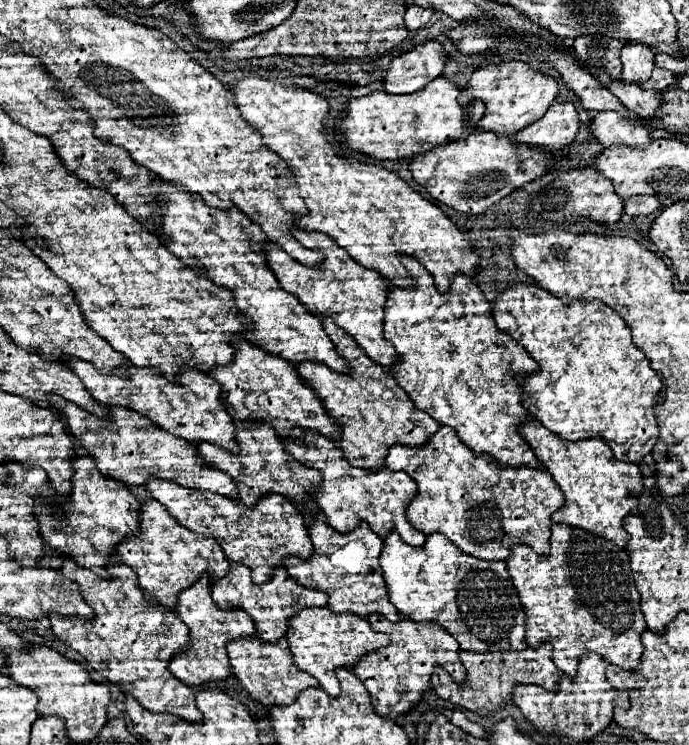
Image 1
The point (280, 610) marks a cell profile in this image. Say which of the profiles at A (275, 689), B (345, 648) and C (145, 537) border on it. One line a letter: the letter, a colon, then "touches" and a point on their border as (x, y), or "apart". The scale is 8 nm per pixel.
A: touches (269, 641)
B: touches (299, 611)
C: touches (223, 575)

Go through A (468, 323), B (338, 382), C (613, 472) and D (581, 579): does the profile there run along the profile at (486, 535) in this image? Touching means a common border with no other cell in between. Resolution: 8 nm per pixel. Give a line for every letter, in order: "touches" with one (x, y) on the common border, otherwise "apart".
A: touches (485, 452)
B: touches (408, 446)
C: touches (556, 485)
D: touches (532, 547)

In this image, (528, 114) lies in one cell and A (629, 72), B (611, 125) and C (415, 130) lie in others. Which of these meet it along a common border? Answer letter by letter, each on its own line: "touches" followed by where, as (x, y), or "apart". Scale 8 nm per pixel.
A: apart
B: apart
C: touches (470, 101)

